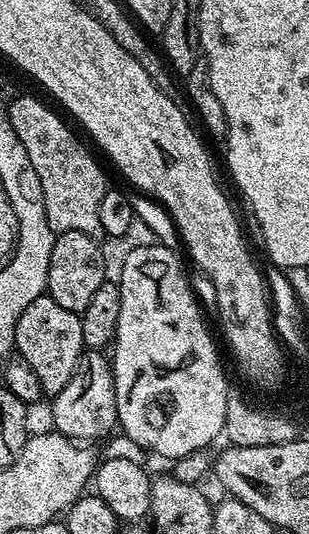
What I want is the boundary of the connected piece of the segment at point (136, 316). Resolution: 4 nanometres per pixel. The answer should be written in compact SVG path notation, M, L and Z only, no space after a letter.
M155 244L149 247L137 247L136 250L125 254L121 264L118 266L119 277L117 284L121 295L121 311L117 315L117 331L113 342L115 349L115 402L117 403L117 425L121 430L127 432L127 437L135 445L140 445L143 449L152 449L159 457L174 459L184 457L198 449L207 449L210 441L215 441L223 433L225 423L225 407L229 390L227 390L227 377L223 374L223 365L219 362L219 353L215 350L215 341L211 338L211 333L207 330L207 325L203 322L203 313L199 310L199 301L195 298L195 293L191 290L191 285L187 282L187 277L183 274L183 265L179 262L179 253L174 249L167 249L165 246Z

